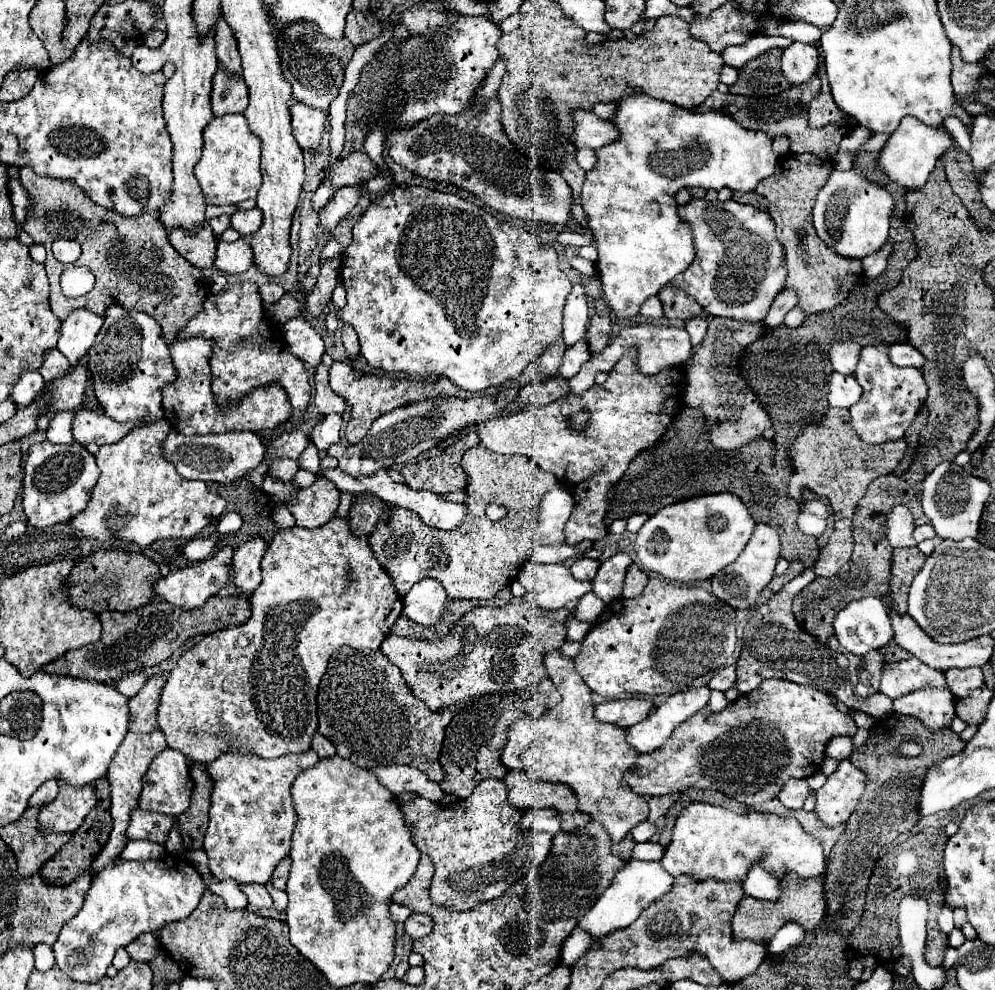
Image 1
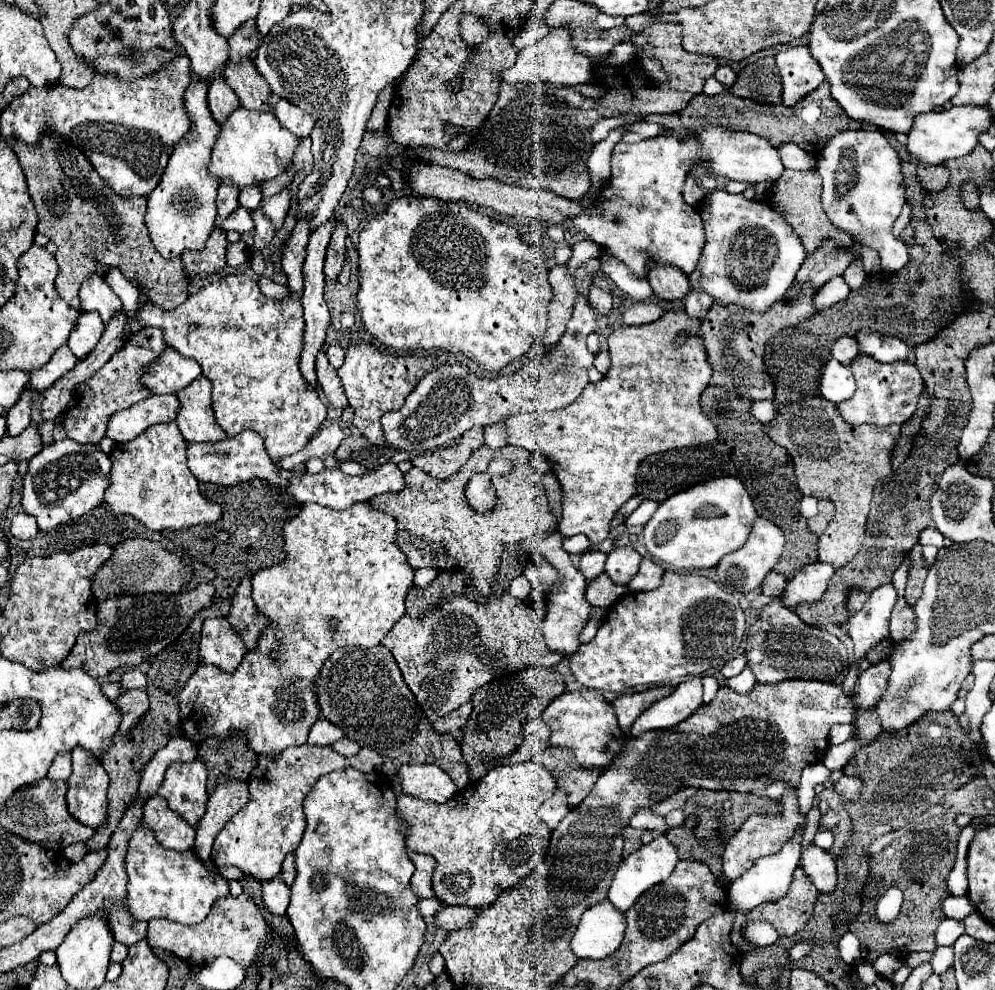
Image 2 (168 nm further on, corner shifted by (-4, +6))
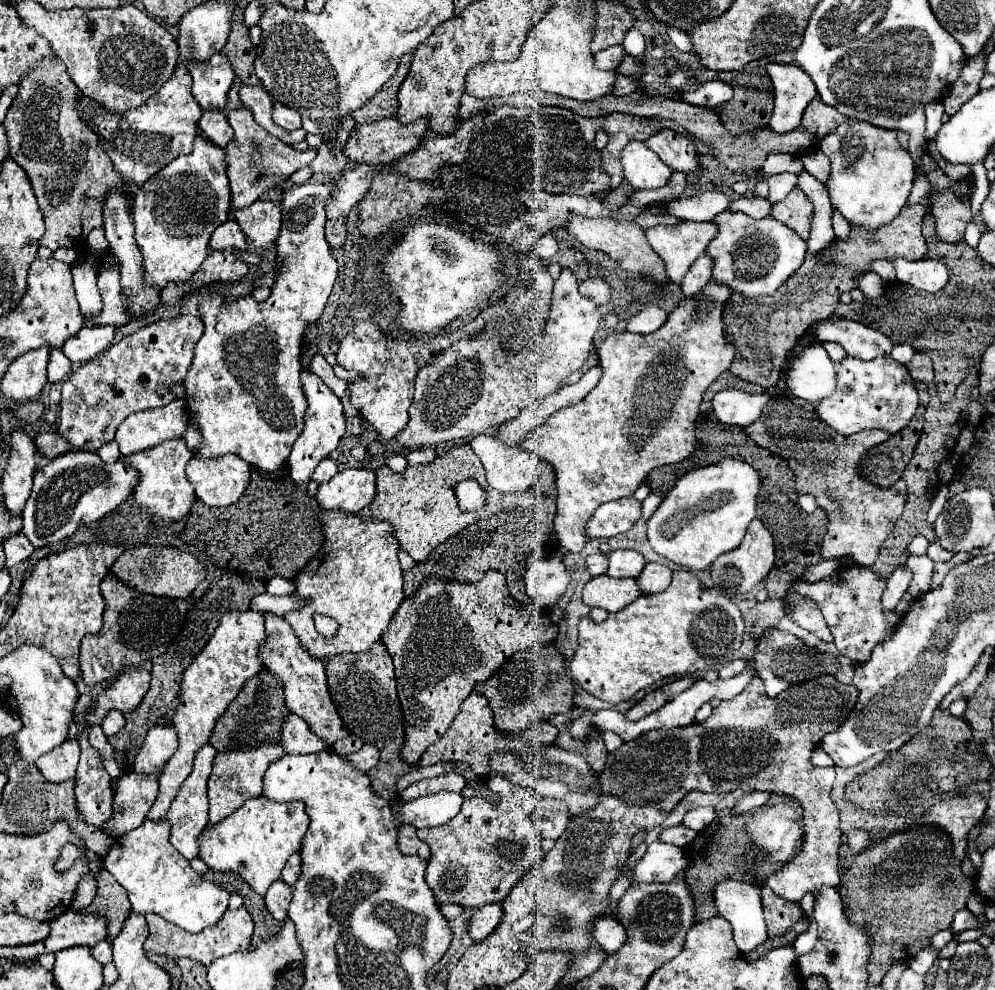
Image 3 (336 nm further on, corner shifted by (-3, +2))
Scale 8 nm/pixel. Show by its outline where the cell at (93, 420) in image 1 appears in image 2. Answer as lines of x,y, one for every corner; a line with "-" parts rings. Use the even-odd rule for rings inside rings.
151,395
145,401
113,415
107,427
107,437
117,443
127,443
155,423
173,423
177,419
177,411
177,395

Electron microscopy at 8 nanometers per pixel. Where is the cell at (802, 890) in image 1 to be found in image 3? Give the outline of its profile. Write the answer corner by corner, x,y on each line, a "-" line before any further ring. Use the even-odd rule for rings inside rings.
762,887
762,903
764,903
764,919
772,939
784,935
804,915
800,903
780,899
778,895
774,895
770,887

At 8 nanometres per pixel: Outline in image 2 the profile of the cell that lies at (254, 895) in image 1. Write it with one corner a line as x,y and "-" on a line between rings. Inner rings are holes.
281,877
263,883
263,903
271,913
285,915
289,905
289,887
281,881

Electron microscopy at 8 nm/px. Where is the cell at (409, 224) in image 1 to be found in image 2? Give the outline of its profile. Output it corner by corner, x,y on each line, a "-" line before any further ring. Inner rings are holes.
399,197
395,199
387,211
381,217
375,217
369,221
369,225
361,231
359,237
359,293
357,293
357,311
363,319
365,329
385,347
391,347
395,351
433,351
443,349
451,353
465,353
469,359
477,361
485,371
499,371
501,367
509,365
513,359
519,359
535,339
541,339
545,335
545,323
547,323
547,305
551,301
551,285
547,281
547,265
541,253
535,253
533,247
529,247
525,241
521,241
519,233
509,227
493,221
487,215
481,215
477,211
471,211
467,207
461,207
457,203
445,203
439,199
427,199
427,197

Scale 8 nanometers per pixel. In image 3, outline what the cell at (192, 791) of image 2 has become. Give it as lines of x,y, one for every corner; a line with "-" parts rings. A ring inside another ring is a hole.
204,745
202,749
196,751
194,755
194,767
192,773
186,777
186,781
182,783
182,787
178,789
170,811
168,811
168,821
172,825
172,835
170,835
170,843
186,857
186,859
194,859
200,851
200,833
208,823
208,777
212,775
212,761
216,757
216,749
212,745

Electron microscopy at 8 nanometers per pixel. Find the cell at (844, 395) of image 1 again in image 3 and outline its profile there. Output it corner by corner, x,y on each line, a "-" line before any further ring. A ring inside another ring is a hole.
812,345
792,361
786,373
786,385
792,395
818,403
836,391
836,365
822,345

